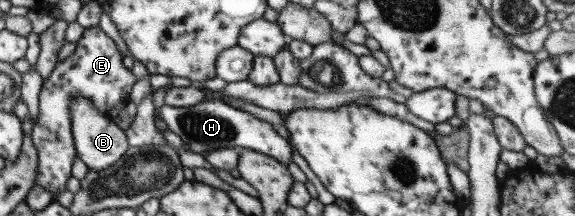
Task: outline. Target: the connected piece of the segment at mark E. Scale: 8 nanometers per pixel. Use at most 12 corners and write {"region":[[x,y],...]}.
{"region":[[97,24],[58,61],[39,94],[31,134],[34,183],[54,200],[77,154],[69,102],[106,115],[137,77]]}

